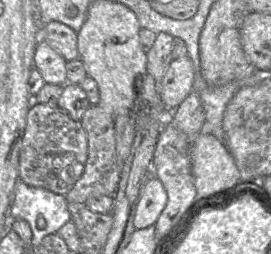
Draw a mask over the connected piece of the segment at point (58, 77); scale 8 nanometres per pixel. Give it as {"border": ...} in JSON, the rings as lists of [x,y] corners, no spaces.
{"border":[[[46,41],[37,45],[34,66],[40,71],[45,83],[65,85],[68,83],[66,73],[67,61]]]}

